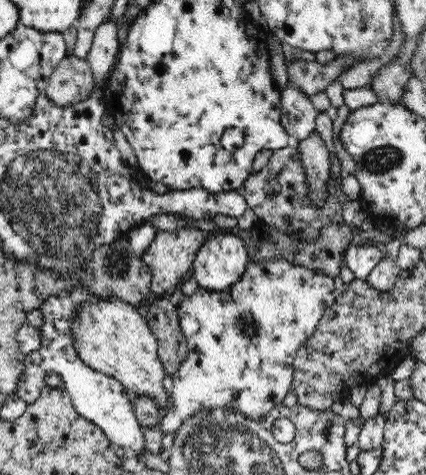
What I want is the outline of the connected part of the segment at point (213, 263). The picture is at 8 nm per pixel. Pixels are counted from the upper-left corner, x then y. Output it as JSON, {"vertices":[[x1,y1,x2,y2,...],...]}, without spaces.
{"vertices":[[219,232,199,249,193,265,193,278,200,288,228,290,245,273,250,258,242,239,235,233]]}

